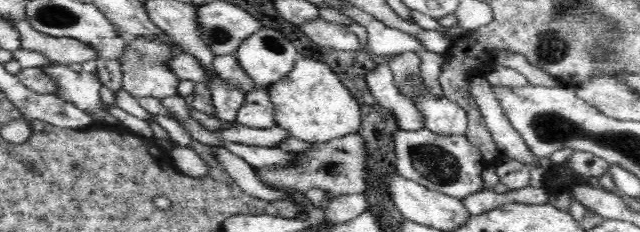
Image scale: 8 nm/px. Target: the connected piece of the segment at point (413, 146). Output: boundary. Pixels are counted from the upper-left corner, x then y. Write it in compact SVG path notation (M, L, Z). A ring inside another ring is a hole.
M423 127L419 130L397 129L393 136L396 170L405 179L460 199L484 190L482 172L486 164L481 152L469 143L466 135L437 134Z

